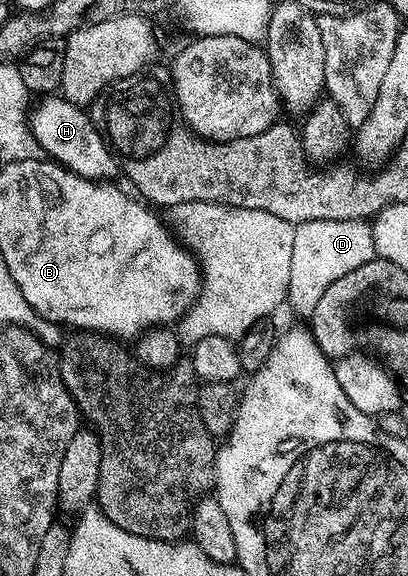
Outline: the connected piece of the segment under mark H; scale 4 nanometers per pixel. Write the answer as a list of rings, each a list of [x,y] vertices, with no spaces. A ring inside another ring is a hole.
[[[47,96],[39,107],[34,107],[30,117],[31,130],[43,148],[44,155],[58,162],[66,170],[72,170],[78,178],[115,180],[120,177],[121,167],[101,131],[91,122],[91,115],[82,106],[74,106],[62,96]]]

